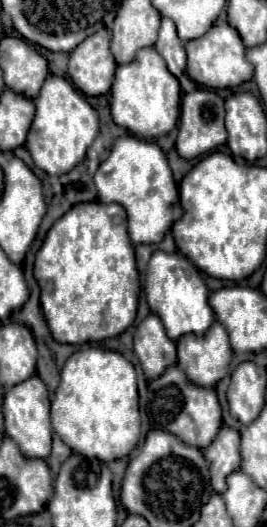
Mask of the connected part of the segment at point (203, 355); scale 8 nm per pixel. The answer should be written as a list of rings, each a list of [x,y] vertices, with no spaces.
[[[213,322],[203,336],[177,340],[177,366],[195,384],[215,386],[227,374],[231,356],[227,330],[219,322]]]

